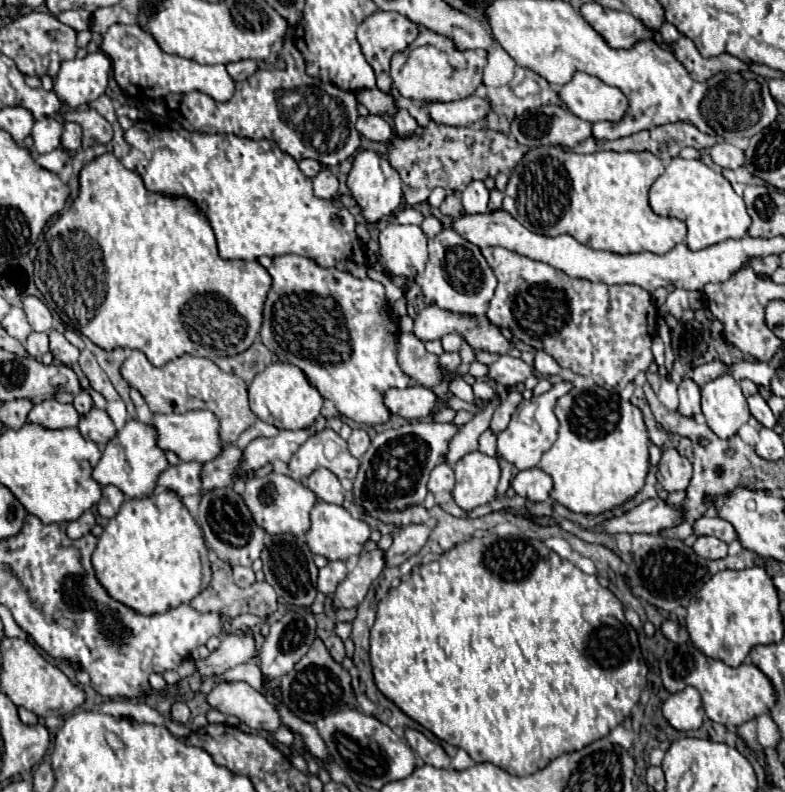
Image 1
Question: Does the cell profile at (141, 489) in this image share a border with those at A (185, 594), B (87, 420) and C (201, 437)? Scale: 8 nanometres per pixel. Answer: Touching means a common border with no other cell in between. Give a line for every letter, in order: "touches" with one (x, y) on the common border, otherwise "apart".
A: touches (140, 497)
B: touches (110, 439)
C: touches (157, 437)

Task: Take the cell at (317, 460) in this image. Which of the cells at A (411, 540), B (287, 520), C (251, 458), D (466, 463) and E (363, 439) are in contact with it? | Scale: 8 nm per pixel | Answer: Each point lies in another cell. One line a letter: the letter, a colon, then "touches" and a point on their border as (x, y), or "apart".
A: apart
B: touches (295, 479)
C: touches (307, 438)
D: apart
E: touches (349, 451)

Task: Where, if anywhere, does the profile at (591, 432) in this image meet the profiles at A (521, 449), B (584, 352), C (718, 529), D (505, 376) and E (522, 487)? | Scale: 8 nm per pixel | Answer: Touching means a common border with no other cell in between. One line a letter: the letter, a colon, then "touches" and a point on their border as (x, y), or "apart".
A: touches (558, 428)
B: touches (600, 386)
C: apart
D: apart
E: touches (551, 479)

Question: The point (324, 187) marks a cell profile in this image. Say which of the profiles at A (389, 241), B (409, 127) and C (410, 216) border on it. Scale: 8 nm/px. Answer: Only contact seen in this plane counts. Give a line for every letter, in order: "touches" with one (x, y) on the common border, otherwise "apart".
A: apart
B: apart
C: apart

